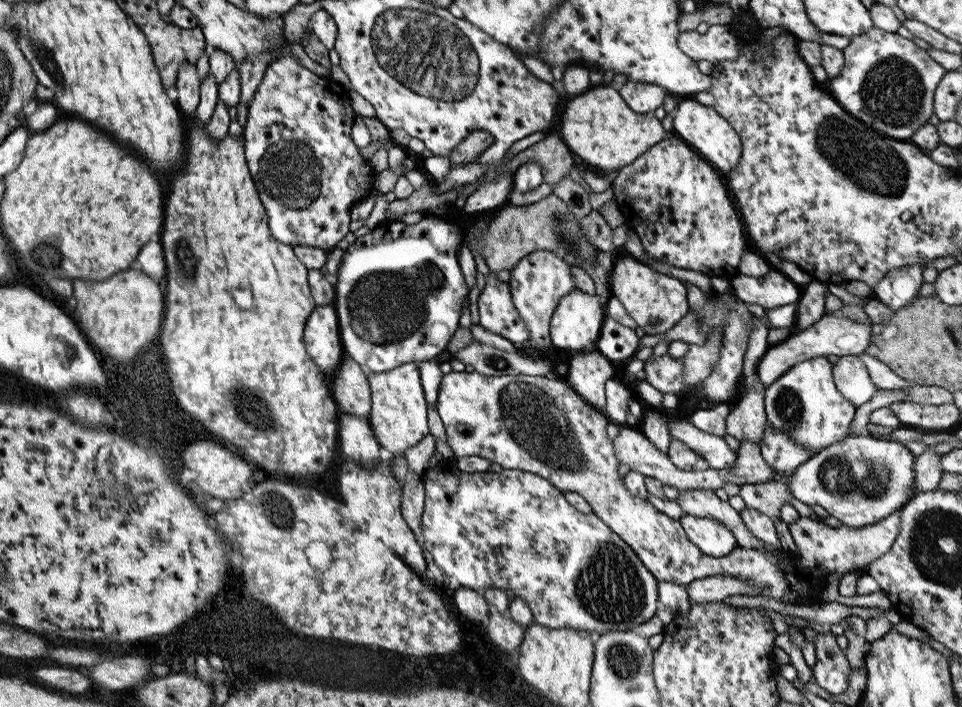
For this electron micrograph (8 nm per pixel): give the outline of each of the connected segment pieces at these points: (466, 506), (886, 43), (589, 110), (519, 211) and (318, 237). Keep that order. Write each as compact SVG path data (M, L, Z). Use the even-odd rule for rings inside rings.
M439 464L437 467L428 468L424 470L422 473L423 483L424 483L424 492L425 492L425 505L424 511L422 513L422 528L423 528L423 535L424 535L424 550L430 552L432 554L432 560L434 560L437 565L444 570L444 574L446 576L454 576L456 580L458 580L458 584L461 587L471 588L472 590L477 590L476 592L482 593L486 592L486 589L489 588L501 588L501 589L510 589L514 592L516 597L520 597L524 602L527 602L527 605L532 610L533 620L534 622L538 623L539 625L548 627L548 628L573 628L577 631L586 631L590 634L601 635L602 633L607 633L608 631L629 631L632 629L638 630L639 626L642 625L644 622L650 621L655 615L656 611L659 610L660 607L659 603L659 593L658 593L658 580L656 577L640 562L638 555L632 550L632 547L629 544L626 544L624 540L620 538L615 532L610 530L610 527L600 520L593 512L588 514L584 514L579 510L576 510L565 498L563 495L563 491L556 488L551 482L548 482L545 478L534 474L533 472L526 472L523 470L510 470L510 469L503 469L502 472L496 473L494 471L483 471L483 472L475 472L470 474L464 474L464 476L468 476L468 480L458 480L457 477L449 471L449 469L445 466L445 464Z
M874 27L870 31L853 36L851 43L841 51L843 67L839 75L830 77L823 86L842 109L861 123L876 128L880 133L896 141L910 142L921 126L930 123L934 116L934 93L946 70L929 55L929 52L926 52L926 49L918 47L912 39L904 38L898 33Z
M603 85L563 100L560 116L552 131L562 137L572 153L606 173L619 171L633 163L636 157L648 152L652 146L675 137L672 132L664 131L662 121L656 118L654 112L633 112L618 91Z
M551 194L526 206L508 204L496 210L489 227L484 231L474 230L467 245L474 255L485 258L485 263L496 273L512 270L519 260L538 250L553 252L570 266L596 268L595 260L601 251L584 240L579 221L561 198Z
M284 51L265 68L263 79L260 81L259 87L256 89L250 101L248 122L246 122L246 129L242 137L245 143L245 159L247 160L247 166L254 180L256 190L263 202L272 236L279 242L282 242L282 244L288 244L292 247L314 246L314 248L320 248L327 252L334 250L344 239L344 236L350 233L348 229L351 222L350 210L352 210L354 206L358 206L377 190L375 187L377 172L371 168L368 160L362 158L360 150L354 145L354 141L350 139L350 130L352 130L352 126L354 126L354 120L356 120L357 115L352 109L346 91L347 89L345 87L340 86L340 84L336 83L330 76L323 77L311 72L306 69L298 59L291 56L288 51Z

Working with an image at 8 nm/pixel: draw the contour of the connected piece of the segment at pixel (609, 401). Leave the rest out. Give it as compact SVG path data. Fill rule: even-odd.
M617 378L607 380L605 383L606 404L603 412L612 423L623 427L628 422L629 403L635 398L633 388Z

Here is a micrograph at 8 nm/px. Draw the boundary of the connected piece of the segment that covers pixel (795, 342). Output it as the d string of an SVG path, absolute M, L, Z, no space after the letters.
M826 314L801 333L791 333L783 342L770 346L758 361L756 377L767 388L797 362L817 356L827 357L830 354L839 357L862 354L868 346L872 324L870 320L869 324L862 324L838 314Z

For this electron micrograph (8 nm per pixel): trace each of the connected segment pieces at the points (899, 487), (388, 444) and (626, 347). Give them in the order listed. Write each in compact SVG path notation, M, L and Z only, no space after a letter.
M850 435L839 443L829 444L793 470L789 478L789 491L804 504L818 504L846 526L860 528L884 520L901 510L911 500L914 492L915 455L905 445L896 441L877 439L869 435Z
M406 363L386 372L367 373L371 391L371 409L368 421L377 441L386 455L400 456L430 434L428 429L428 405L421 384L417 363Z
M605 314L603 325L592 349L598 350L612 363L625 363L639 349L641 339L633 328L620 324Z

